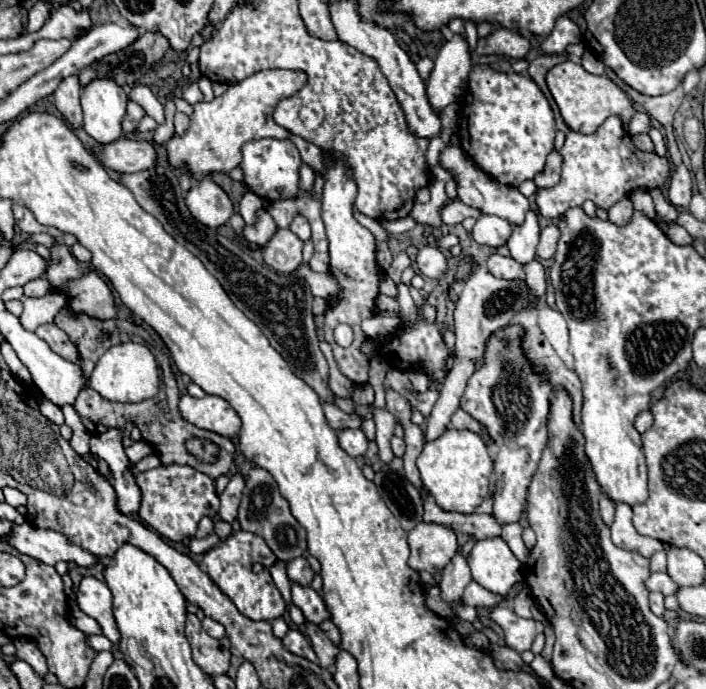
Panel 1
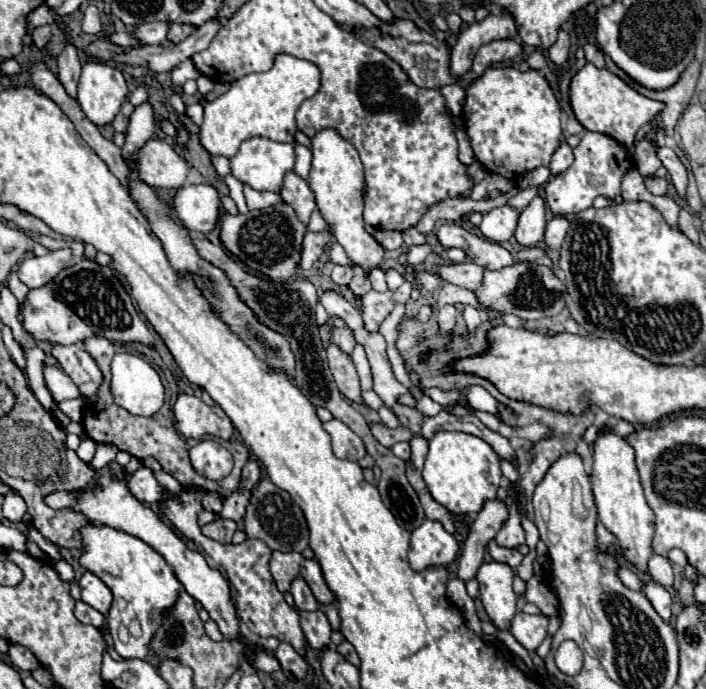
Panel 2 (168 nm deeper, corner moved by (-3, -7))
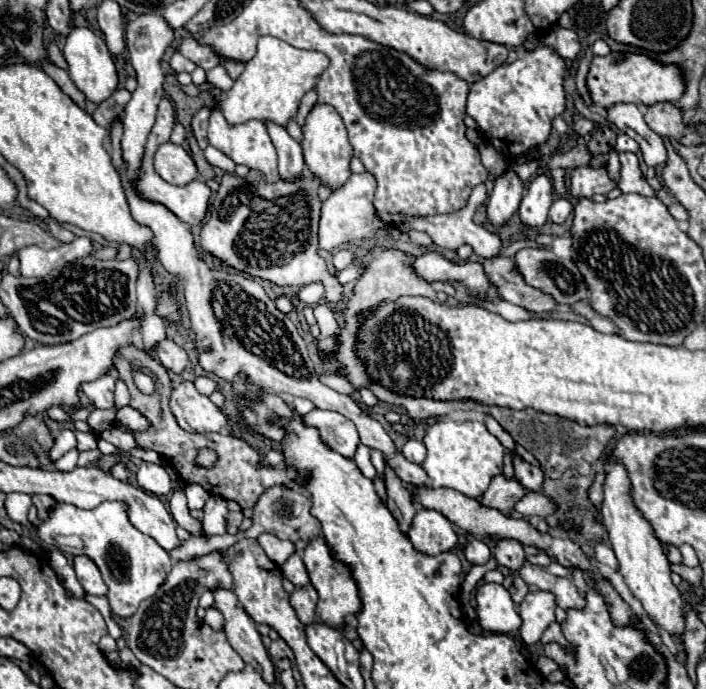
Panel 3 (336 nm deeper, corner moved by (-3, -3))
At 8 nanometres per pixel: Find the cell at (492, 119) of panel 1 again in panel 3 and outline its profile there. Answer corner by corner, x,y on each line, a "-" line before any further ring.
549,46
527,52
511,64
495,68
489,76
475,82
467,96
467,114
491,146
509,160
547,142
553,118
565,110
563,92
565,62

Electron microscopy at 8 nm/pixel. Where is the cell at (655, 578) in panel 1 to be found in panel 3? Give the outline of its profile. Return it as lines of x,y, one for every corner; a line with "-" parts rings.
603,542
595,544
595,558
601,562
601,564
607,564
611,566
613,570
617,570
617,558
613,556
613,550
609,546
605,546

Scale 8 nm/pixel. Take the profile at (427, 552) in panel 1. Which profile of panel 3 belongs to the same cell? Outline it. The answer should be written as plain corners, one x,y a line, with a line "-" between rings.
421,508
407,532
413,548
427,556
437,556
451,550
457,544
457,534
453,524
437,510

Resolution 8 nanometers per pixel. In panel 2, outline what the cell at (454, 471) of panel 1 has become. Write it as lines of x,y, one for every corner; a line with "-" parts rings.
441,430
435,432
435,436
429,440
423,480
427,484
429,494
441,506
445,506
449,512
467,514
467,512
479,512
485,500
497,496
497,488
503,482
503,474
501,474
499,456
485,440
467,432

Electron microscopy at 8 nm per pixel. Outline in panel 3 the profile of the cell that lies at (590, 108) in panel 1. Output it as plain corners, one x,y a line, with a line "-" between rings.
611,52
609,56
595,56
587,74
587,88
591,100
597,108
605,110
613,104
637,104
637,106
653,106
659,102
677,104
685,86
681,78
681,70
677,66
661,66
643,54
619,54

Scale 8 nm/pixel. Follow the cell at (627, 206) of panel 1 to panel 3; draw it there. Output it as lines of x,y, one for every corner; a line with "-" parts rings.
625,152
625,154
619,154
619,160
621,160
621,176
619,176
621,192
635,192
641,196
657,196
657,192
649,186
649,182
641,174
637,154

